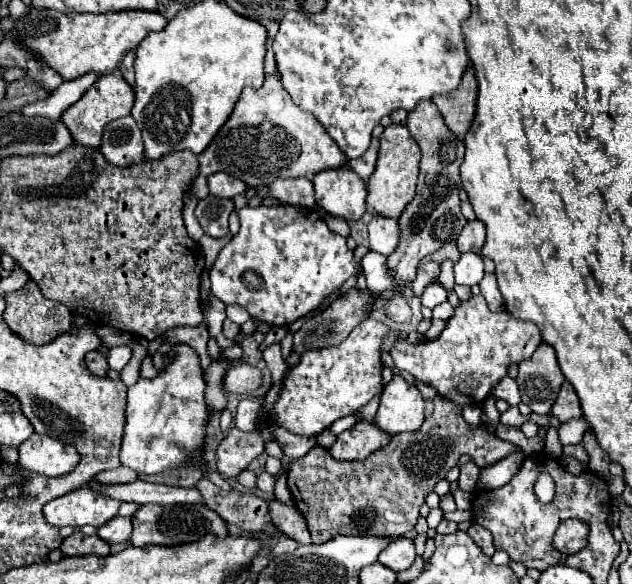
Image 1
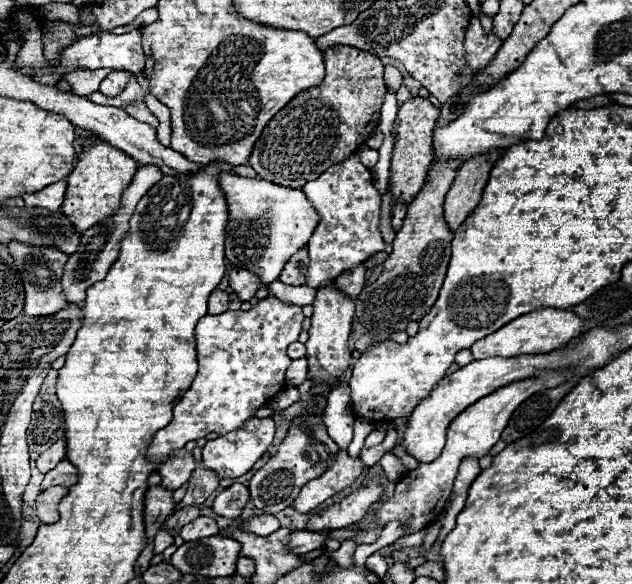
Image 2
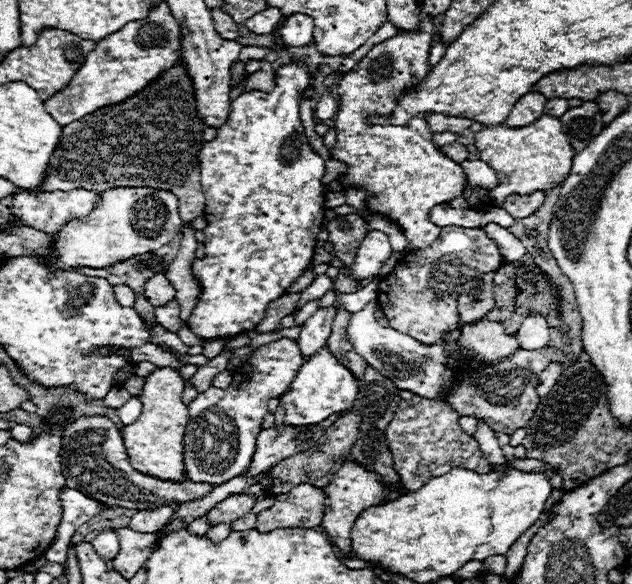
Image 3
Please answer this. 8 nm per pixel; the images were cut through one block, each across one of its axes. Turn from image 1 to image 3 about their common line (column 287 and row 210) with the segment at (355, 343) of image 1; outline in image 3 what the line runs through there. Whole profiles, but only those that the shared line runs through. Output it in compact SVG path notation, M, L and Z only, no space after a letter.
M426 16L414 32L400 32L376 44L360 62L358 70L350 70L338 82L340 110L336 114L336 148L330 150L334 160L350 164L350 170L342 174L344 186L360 184L366 188L366 206L374 212L390 216L410 242L410 248L402 254L394 252L390 260L380 270L380 276L392 272L402 256L408 252L426 248L432 244L440 228L428 222L426 214L436 204L446 204L456 196L462 196L466 186L464 170L458 162L446 158L432 142L432 132L426 118L416 116L408 126L368 126L366 118L370 114L390 114L394 110L396 98L412 84L424 80L428 74L428 52L434 40L432 18Z

